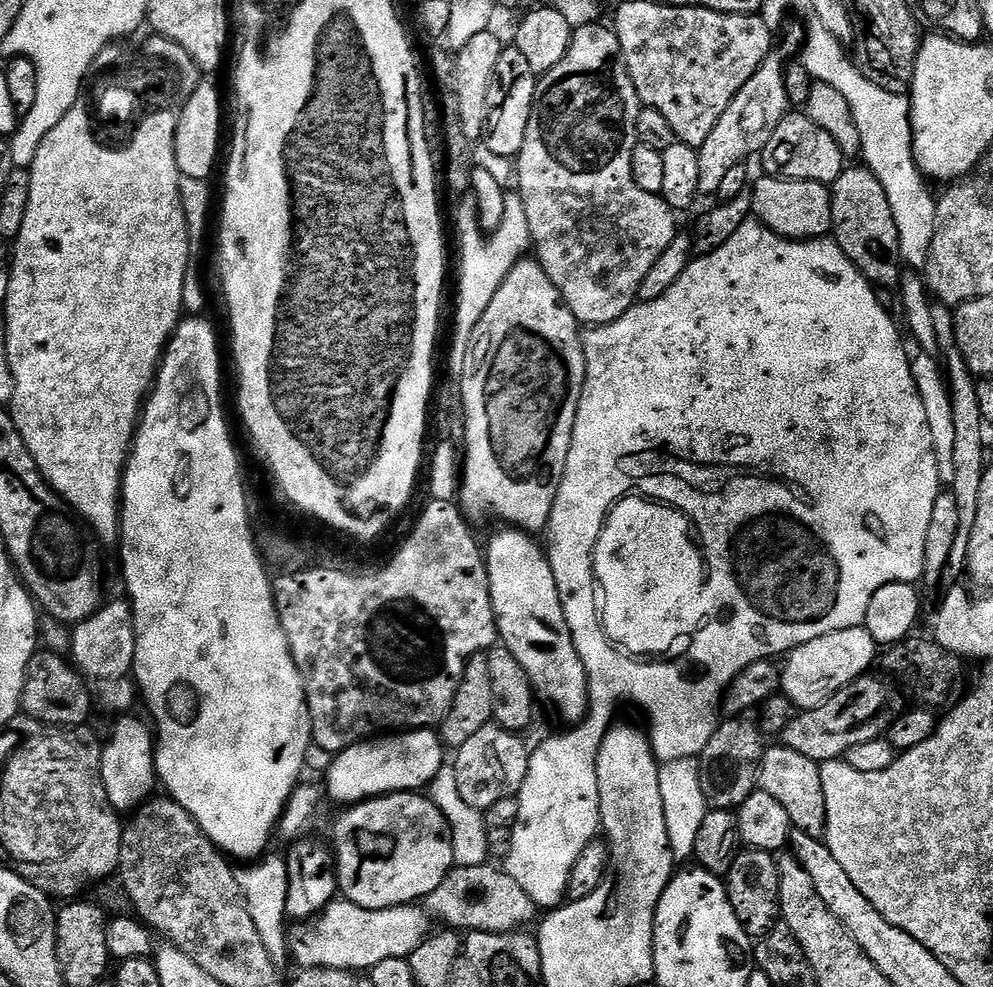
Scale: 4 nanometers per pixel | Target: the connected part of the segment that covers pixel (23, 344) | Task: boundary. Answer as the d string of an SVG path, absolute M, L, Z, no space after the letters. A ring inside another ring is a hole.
M173 111L169 116L156 116L156 120L148 120L148 124L144 124L144 132L140 132L140 136L136 136L136 144L132 144L132 148L128 148L128 152L120 152L120 156L112 156L112 152L100 152L100 148L96 148L96 144L92 144L92 136L88 136L88 124L84 124L84 116L80 116L80 112L68 112L66 118L62 118L62 122L58 122L58 126L54 126L54 130L50 130L50 134L46 134L46 138L42 138L42 146L38 146L38 154L34 154L34 162L30 169L30 203L26 205L26 219L22 221L22 234L18 234L18 238L14 241L14 247L10 252L8 293L6 294L6 310L2 314L2 323L6 326L6 354L8 355L10 370L14 378L14 394L10 401L12 421L16 423L16 428L22 434L22 442L26 442L26 450L30 450L38 470L44 476L44 481L59 494L62 500L65 500L76 511L77 517L91 529L97 541L103 542L105 540L106 543L112 545L117 543L120 535L120 482L124 479L124 464L128 460L128 453L132 450L132 440L136 436L136 425L139 421L144 401L148 393L152 391L156 370L160 366L160 358L164 355L164 349L167 348L168 341L171 340L173 332L176 331L177 324L182 319L182 313L184 312L184 283L191 265L188 263L193 263L194 260L194 257L190 254L190 234L186 226L186 216L182 210L182 198L180 197L181 174L178 170L176 155L174 154L176 117L177 113Z

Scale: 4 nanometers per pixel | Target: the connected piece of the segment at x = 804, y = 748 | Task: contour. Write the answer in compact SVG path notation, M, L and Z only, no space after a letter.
M875 674L861 676L834 694L830 702L822 702L822 706L801 711L790 722L790 726L786 726L782 737L783 747L798 750L798 754L806 754L806 758L823 762L847 757L854 746L881 739L906 708L896 693L897 685L884 680L879 680Z

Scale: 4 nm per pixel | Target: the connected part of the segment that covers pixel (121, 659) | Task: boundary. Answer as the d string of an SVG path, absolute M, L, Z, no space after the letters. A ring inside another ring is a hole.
M127 599L105 603L90 618L70 632L70 660L77 672L93 681L123 680L132 672L136 650L136 629L132 626L132 606Z

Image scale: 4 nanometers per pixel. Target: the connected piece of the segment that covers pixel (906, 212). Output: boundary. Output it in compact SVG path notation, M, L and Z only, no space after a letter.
M809 15L806 23L806 39L802 49L802 62L817 84L829 84L846 98L850 114L854 114L854 126L858 126L860 156L863 163L882 182L890 211L898 225L900 258L909 269L923 269L928 260L930 242L934 242L937 197L927 188L926 178L920 173L916 159L912 156L912 106L907 95L899 96L874 86L860 69L853 57L844 53L842 42L822 26L817 16Z

